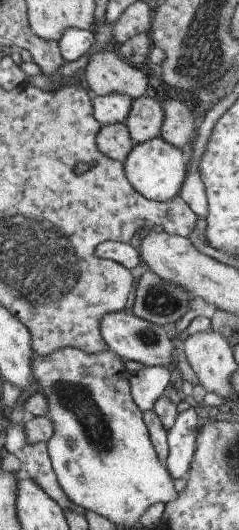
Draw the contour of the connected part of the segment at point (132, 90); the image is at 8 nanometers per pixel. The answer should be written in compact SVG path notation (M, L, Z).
M114 48L92 54L84 68L86 88L96 96L126 94L130 100L142 98L149 88L146 75L121 59Z

